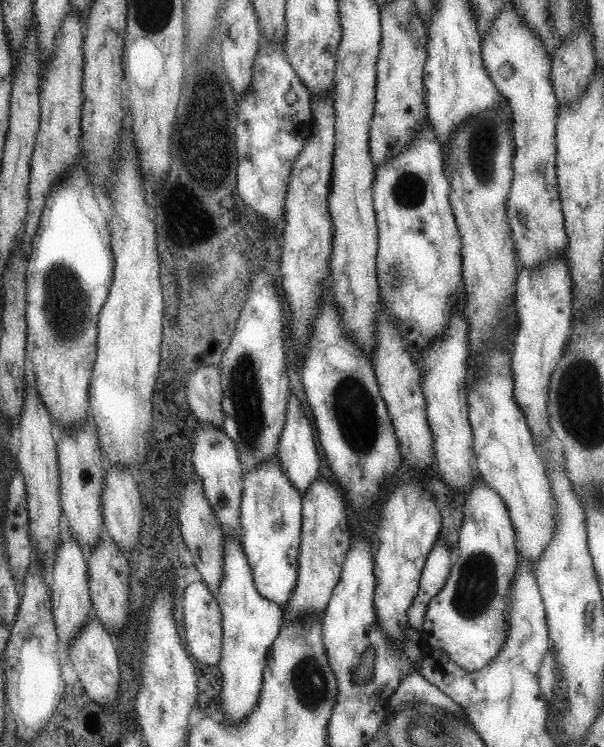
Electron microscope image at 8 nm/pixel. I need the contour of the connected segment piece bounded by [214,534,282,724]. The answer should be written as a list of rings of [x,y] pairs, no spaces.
[[[225,535],[221,548],[221,580],[214,598],[221,614],[221,651],[219,670],[223,674],[221,688],[221,714],[223,724],[235,724],[247,718],[255,708],[261,690],[261,672],[267,663],[269,648],[279,632],[282,609],[262,598],[252,582],[251,568],[241,548],[239,537]]]

